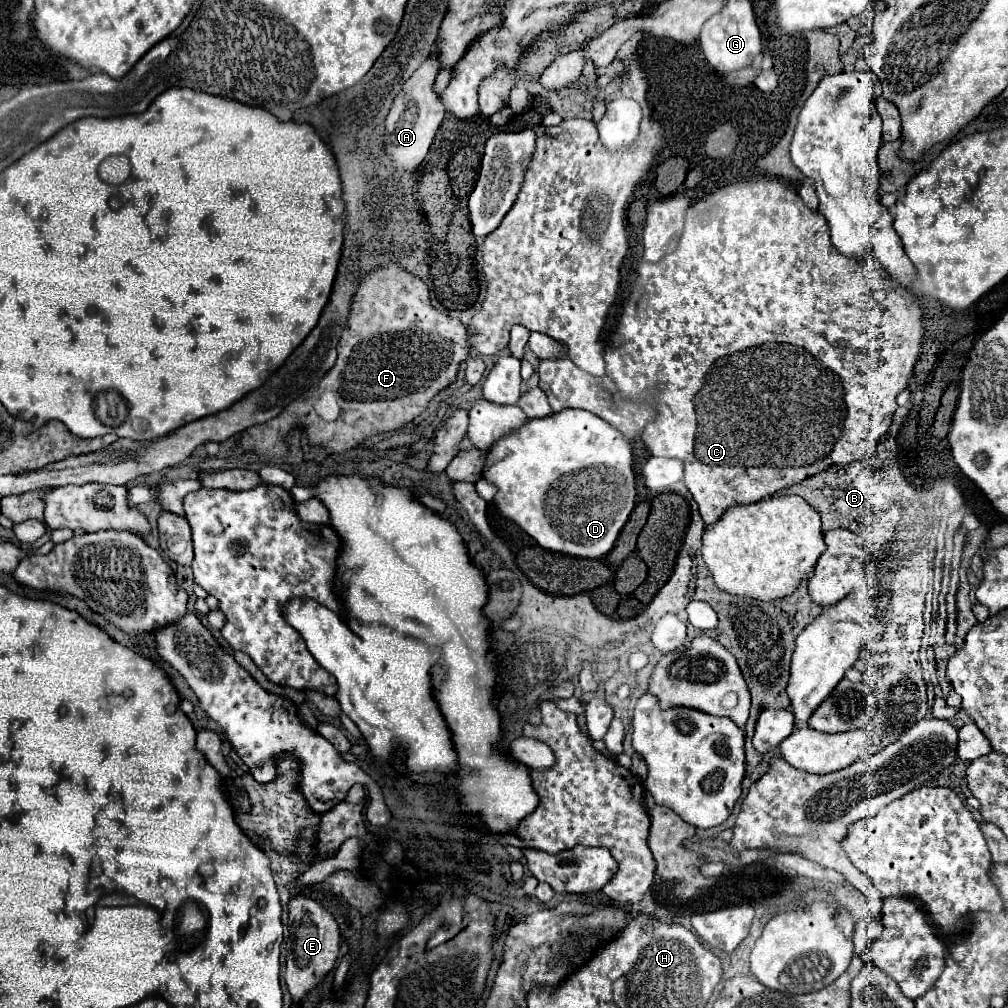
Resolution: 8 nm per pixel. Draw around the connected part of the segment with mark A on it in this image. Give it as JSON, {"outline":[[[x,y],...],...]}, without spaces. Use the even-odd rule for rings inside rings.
{"outline":[[[434,53],[426,57],[426,61],[412,73],[412,77],[404,83],[402,91],[394,99],[390,115],[386,119],[386,153],[394,159],[394,163],[404,171],[414,171],[422,159],[428,155],[428,149],[434,141],[434,135],[444,119],[444,103],[440,95],[434,91],[434,81],[440,71],[440,63]],[[410,103],[414,105],[414,113],[408,113]],[[408,113],[408,115],[406,115]]]}

